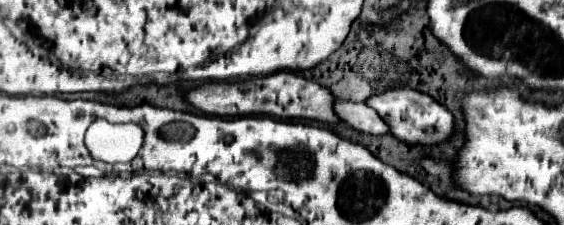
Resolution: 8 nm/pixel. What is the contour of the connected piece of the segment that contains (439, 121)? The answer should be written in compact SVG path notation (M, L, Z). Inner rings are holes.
M389 89L383 93L371 95L365 101L365 105L375 109L379 113L379 117L383 117L383 121L387 123L391 133L395 137L399 137L399 141L409 143L409 145L441 143L441 141L449 139L449 135L453 133L453 115L443 105L439 105L435 99L431 99L429 95L415 91L415 89Z

